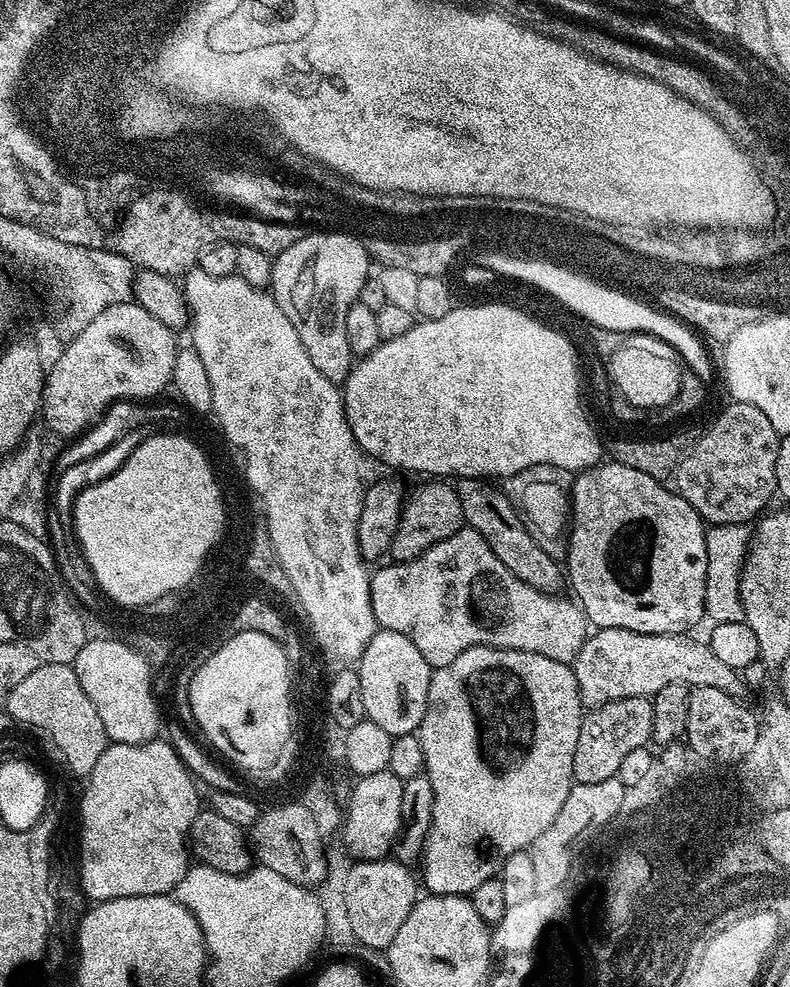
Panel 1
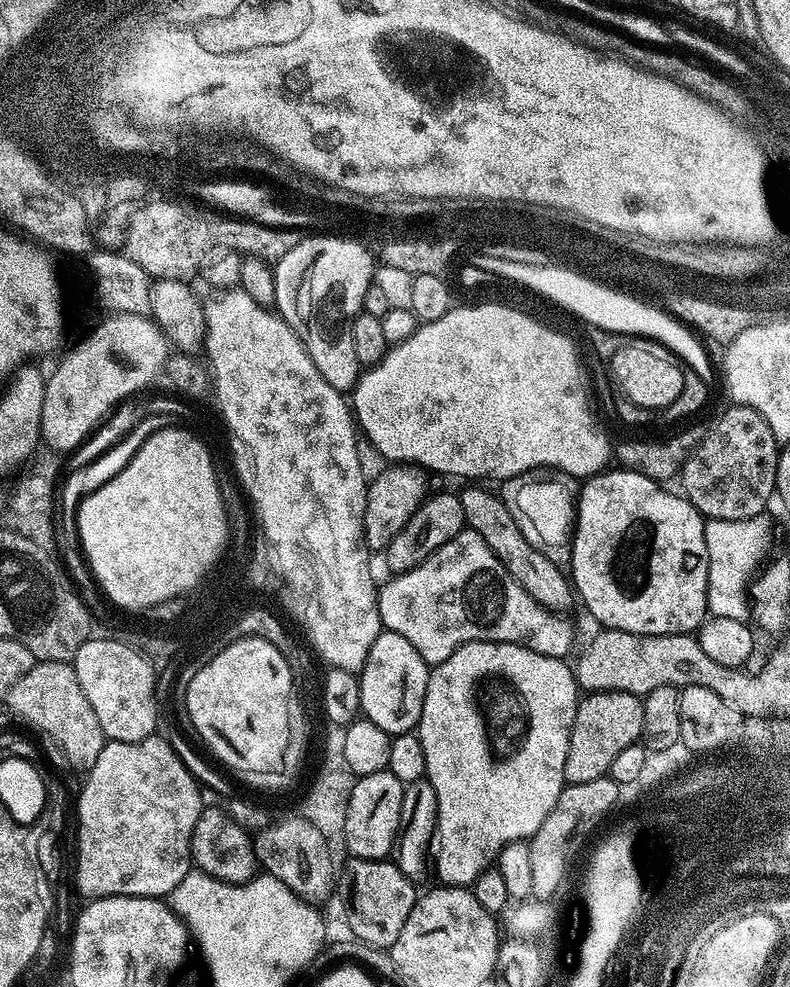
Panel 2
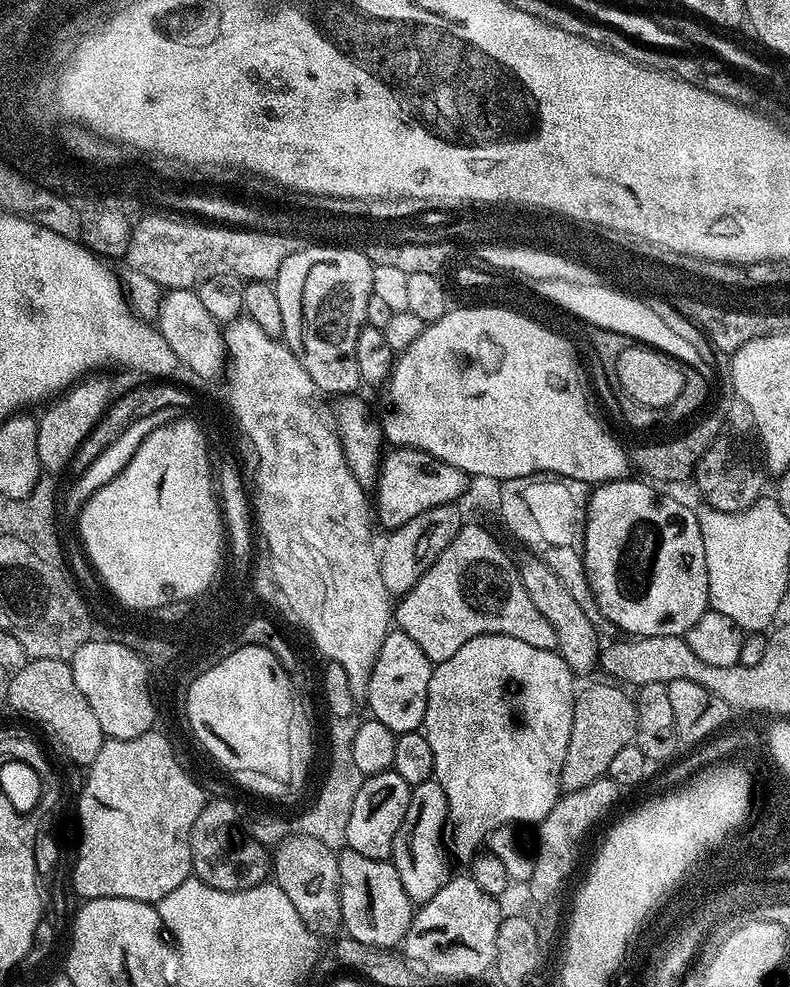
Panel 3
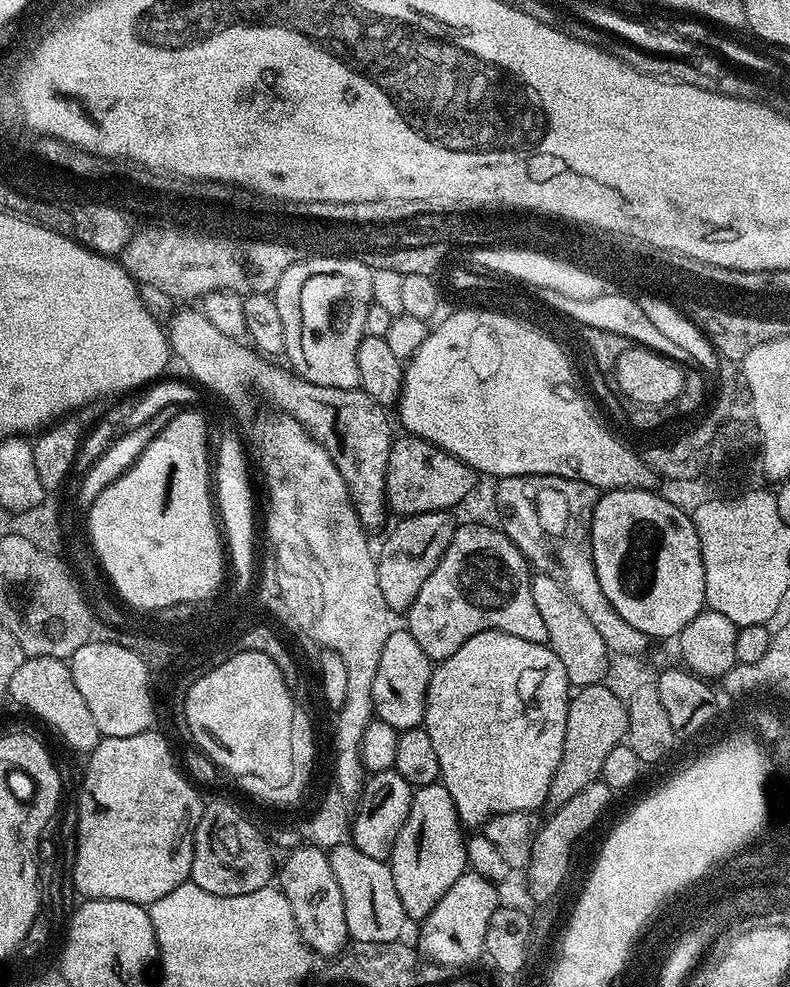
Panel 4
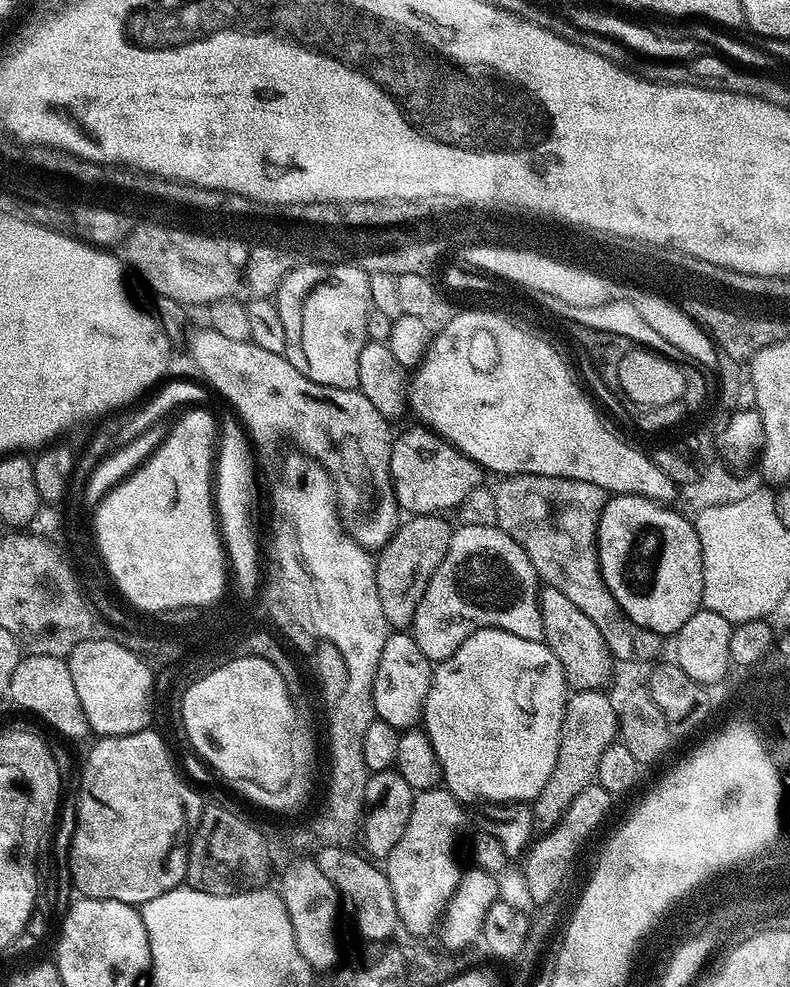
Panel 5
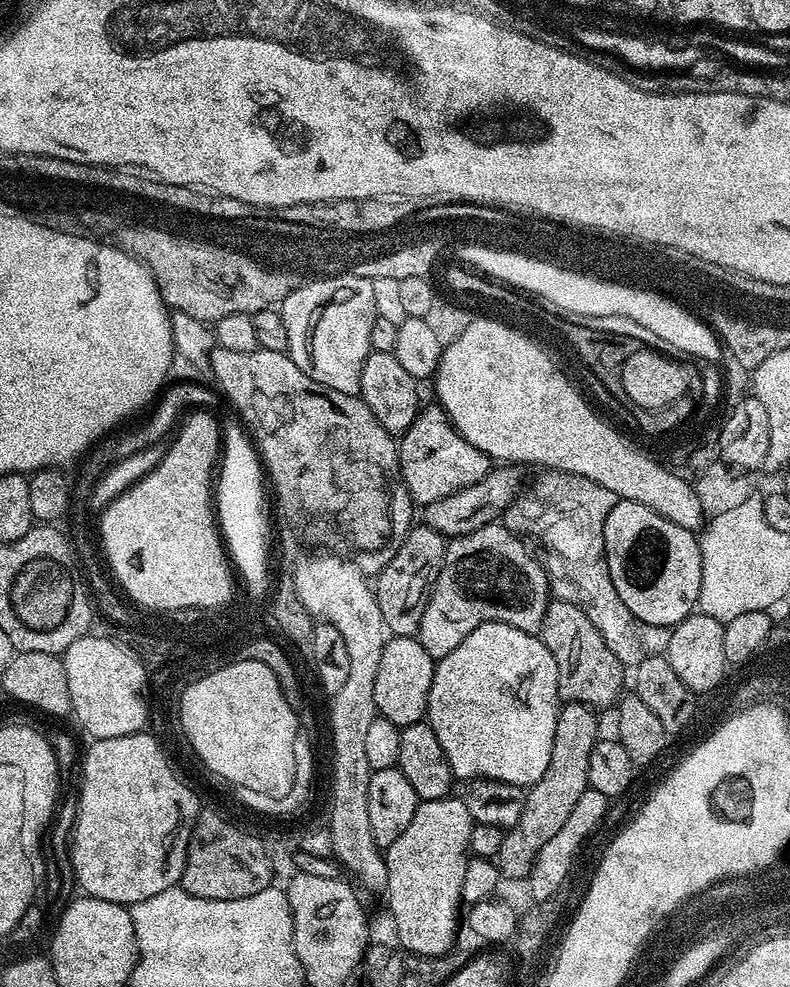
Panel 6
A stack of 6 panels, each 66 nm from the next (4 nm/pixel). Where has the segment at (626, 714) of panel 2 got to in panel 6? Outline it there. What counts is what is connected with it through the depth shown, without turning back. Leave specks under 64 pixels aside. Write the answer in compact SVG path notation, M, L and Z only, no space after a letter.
M565 703L558 714L558 726L554 730L554 750L550 750L550 766L536 784L527 789L522 816L516 825L504 833L500 847L498 867L503 879L522 879L530 874L538 850L562 830L566 818L574 811L578 798L588 787L590 754L598 739L596 733L597 713L584 704Z

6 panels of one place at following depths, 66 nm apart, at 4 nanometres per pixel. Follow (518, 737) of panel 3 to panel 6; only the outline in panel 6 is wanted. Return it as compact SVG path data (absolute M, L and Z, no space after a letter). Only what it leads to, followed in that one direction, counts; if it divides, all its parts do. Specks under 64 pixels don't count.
M486 622L478 626L458 647L435 661L436 669L428 695L427 724L438 734L438 742L452 767L457 781L497 780L523 789L536 784L546 766L550 766L550 750L554 750L554 730L562 707L558 690L558 666L554 654L539 635L523 632L502 622Z

